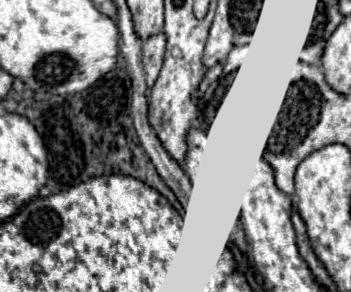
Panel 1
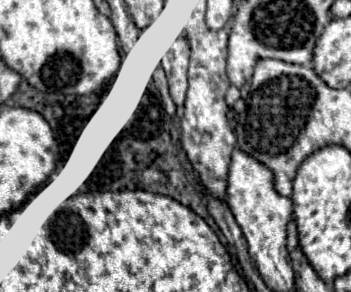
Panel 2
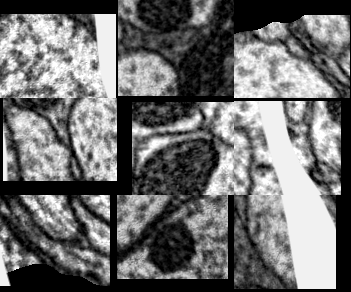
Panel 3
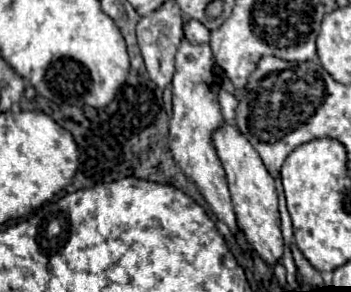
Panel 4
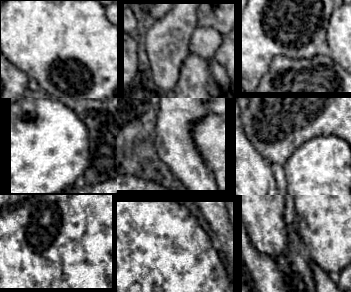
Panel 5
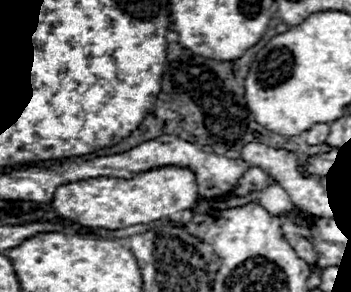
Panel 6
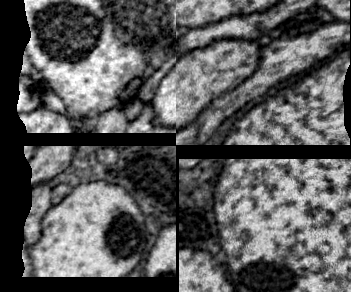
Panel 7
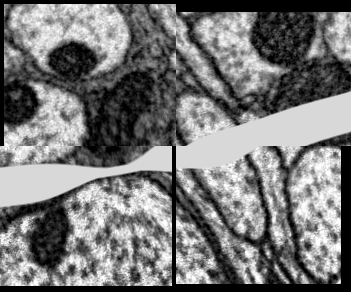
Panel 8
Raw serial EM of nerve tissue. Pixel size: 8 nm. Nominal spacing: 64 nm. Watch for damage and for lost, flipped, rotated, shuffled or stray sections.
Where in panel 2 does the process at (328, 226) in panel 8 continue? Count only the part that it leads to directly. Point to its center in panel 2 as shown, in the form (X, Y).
(338, 231)

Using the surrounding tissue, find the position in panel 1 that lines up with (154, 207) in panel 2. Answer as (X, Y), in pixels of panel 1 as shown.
(123, 190)

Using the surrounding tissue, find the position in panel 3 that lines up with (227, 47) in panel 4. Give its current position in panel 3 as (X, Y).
(317, 140)

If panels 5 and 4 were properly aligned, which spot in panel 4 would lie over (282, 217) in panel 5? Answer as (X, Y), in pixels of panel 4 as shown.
(277, 216)

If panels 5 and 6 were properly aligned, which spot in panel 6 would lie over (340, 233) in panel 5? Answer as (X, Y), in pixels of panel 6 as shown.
(44, 269)

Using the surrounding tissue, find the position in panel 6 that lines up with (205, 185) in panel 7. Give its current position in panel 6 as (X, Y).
(161, 113)

